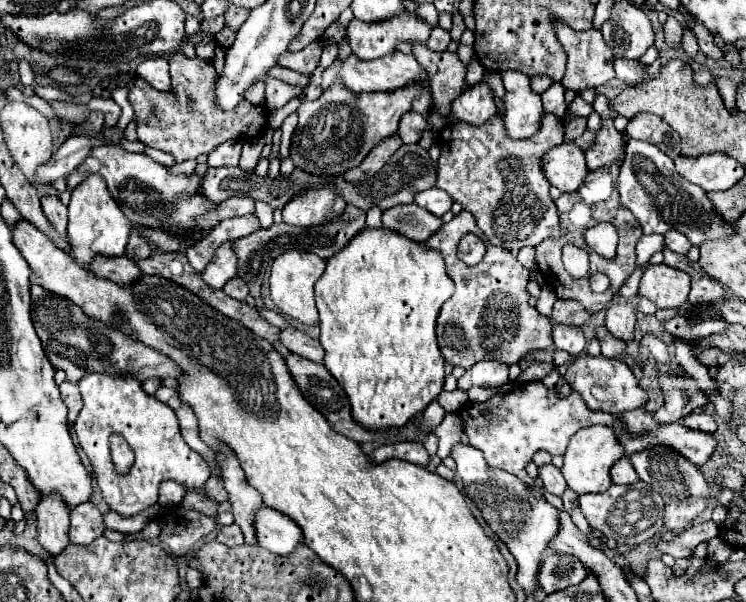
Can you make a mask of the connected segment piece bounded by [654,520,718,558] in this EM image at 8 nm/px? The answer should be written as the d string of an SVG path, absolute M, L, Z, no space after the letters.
M710 520L710 522L704 522L704 524L698 524L698 526L690 526L686 528L684 532L680 532L674 540L666 542L666 540L660 540L660 542L654 542L656 548L664 554L672 554L674 558L690 558L690 554L694 552L694 548L700 544L700 542L708 542L712 540L714 536L718 536L718 526Z

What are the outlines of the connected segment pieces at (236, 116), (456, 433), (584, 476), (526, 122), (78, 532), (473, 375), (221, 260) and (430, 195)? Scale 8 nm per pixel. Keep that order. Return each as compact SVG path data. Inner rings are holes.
M182 52L170 56L170 78L174 86L174 96L156 92L146 80L138 78L134 88L128 94L130 104L138 116L138 140L150 148L158 148L170 152L176 162L184 162L190 158L198 158L200 154L210 154L222 142L232 138L252 138L262 132L266 126L266 108L252 106L250 102L242 102L232 112L222 112L216 108L214 100L214 80L216 70L212 62L200 58L186 58ZM188 102L194 102L194 108L188 108ZM152 108L158 112L152 114Z
M448 412L444 416L444 420L434 428L434 434L438 436L438 452L436 454L444 460L452 452L454 444L458 444L462 438L462 424L458 424L458 414Z
M590 426L578 430L570 446L564 454L564 466L562 474L568 482L568 486L578 492L578 494L588 494L588 492L604 492L610 488L612 478L610 478L610 468L614 462L622 458L622 444L618 444L618 436L614 436L606 426Z
M502 72L502 82L506 88L506 132L510 138L530 138L540 124L544 114L542 98L530 90L528 76L522 72Z
M80 504L78 508L70 510L70 542L74 544L90 544L94 538L102 536L104 522L100 510L92 504Z
M488 360L488 362L478 362L466 374L458 380L460 390L470 390L472 386L480 388L500 388L508 384L508 366L498 362L498 360Z
M226 240L214 254L212 262L204 270L202 278L212 288L222 288L230 278L238 274L238 260L234 256L234 242Z
M430 188L430 190L418 192L418 196L416 196L414 202L418 206L426 208L428 212L432 212L438 218L442 218L452 208L452 198L448 196L448 192L440 190L440 188Z

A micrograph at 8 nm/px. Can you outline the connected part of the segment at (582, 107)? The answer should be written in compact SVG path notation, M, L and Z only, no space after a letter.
M576 95L572 103L566 109L565 119L569 119L572 116L588 117L593 111L594 108L591 104L584 101L580 95Z

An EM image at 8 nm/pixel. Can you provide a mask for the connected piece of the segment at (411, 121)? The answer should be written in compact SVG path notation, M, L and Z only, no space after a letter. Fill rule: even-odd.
M406 112L406 116L402 116L398 134L404 144L414 144L420 140L424 130L428 130L428 120L418 112Z

